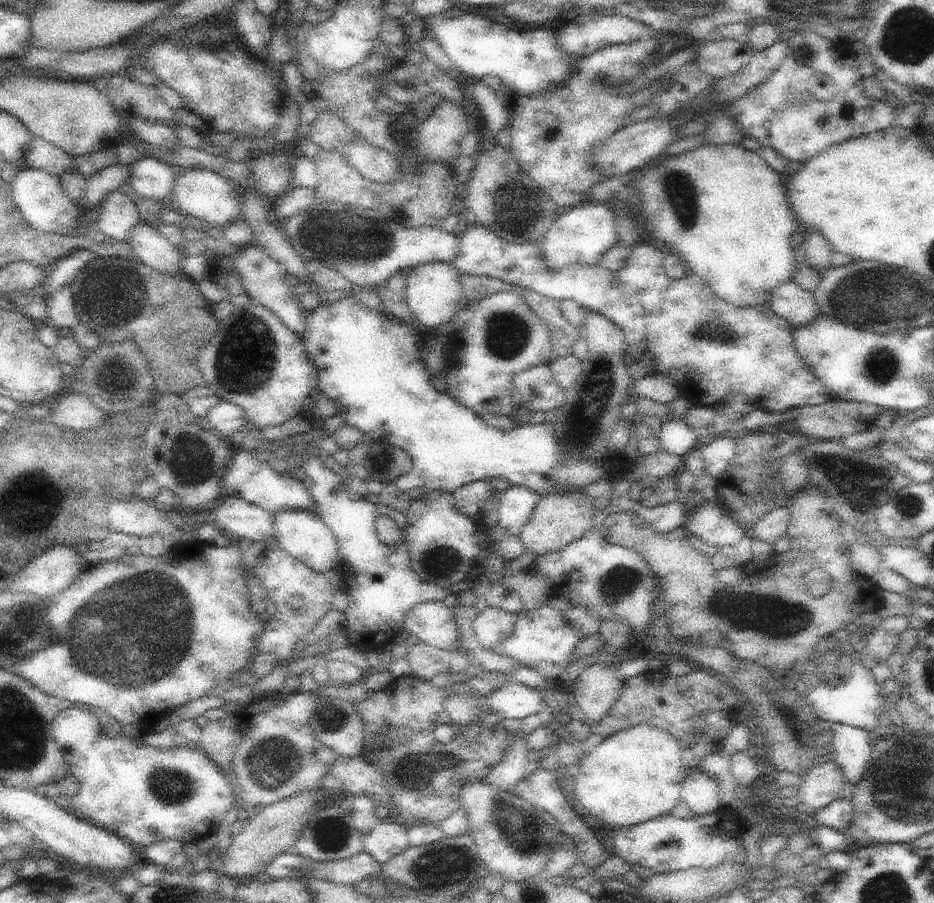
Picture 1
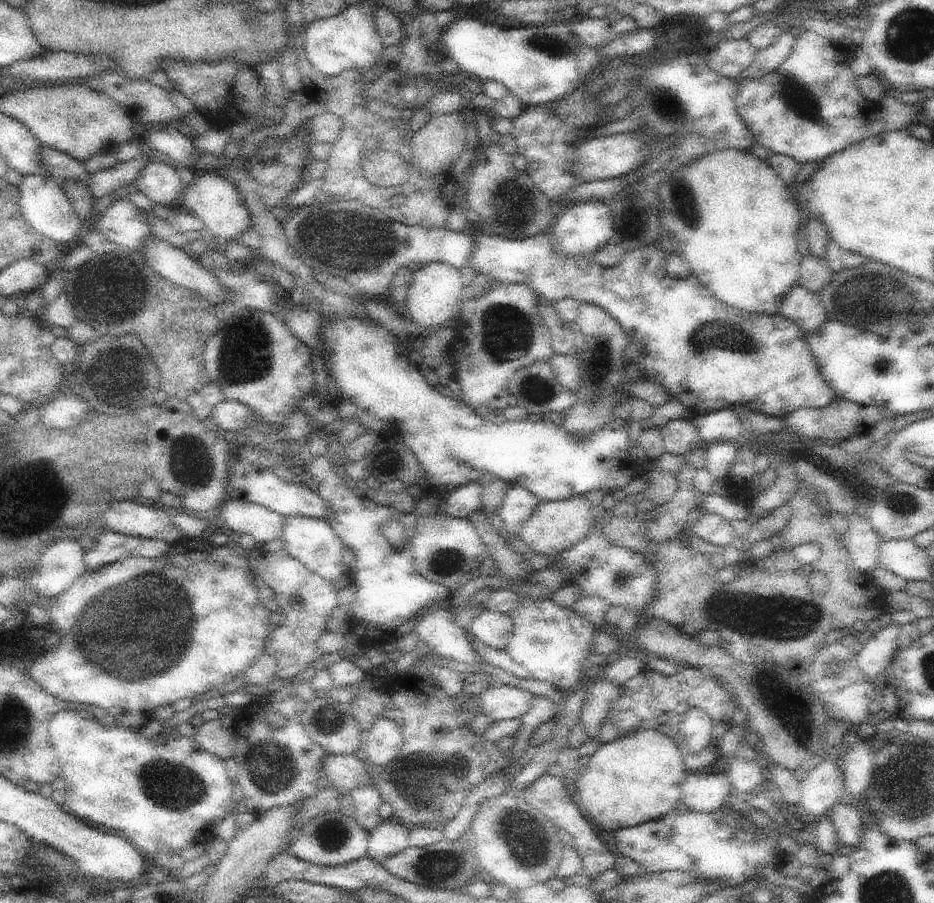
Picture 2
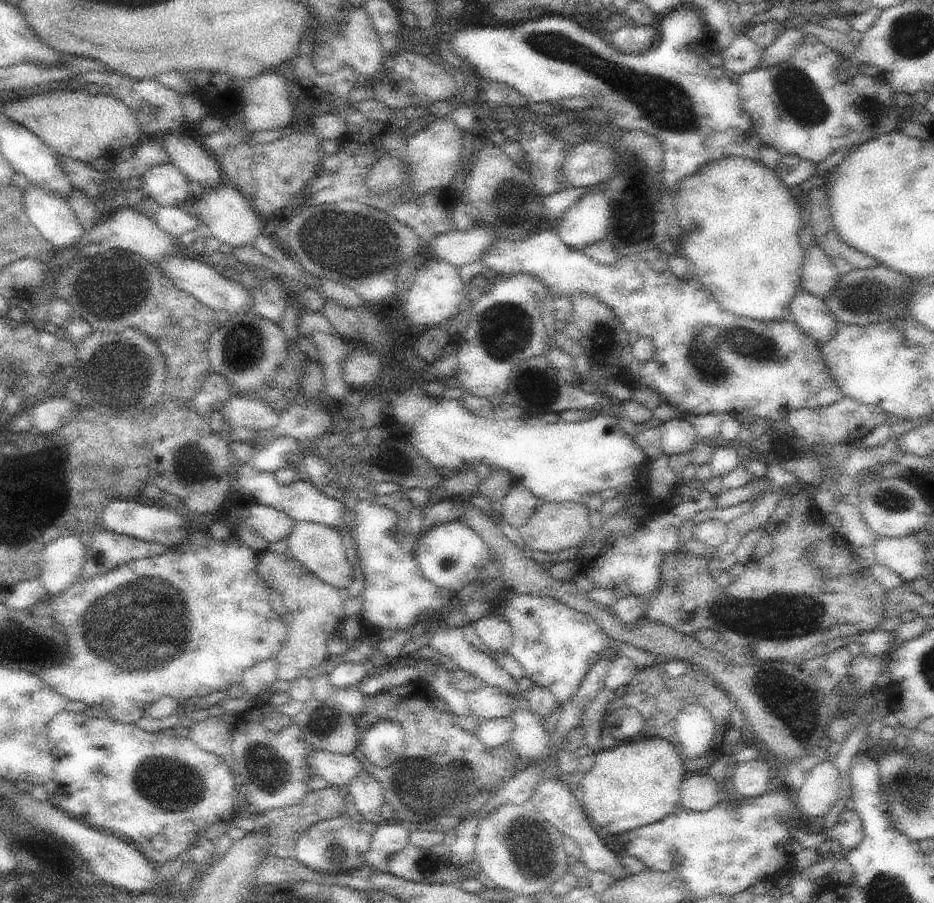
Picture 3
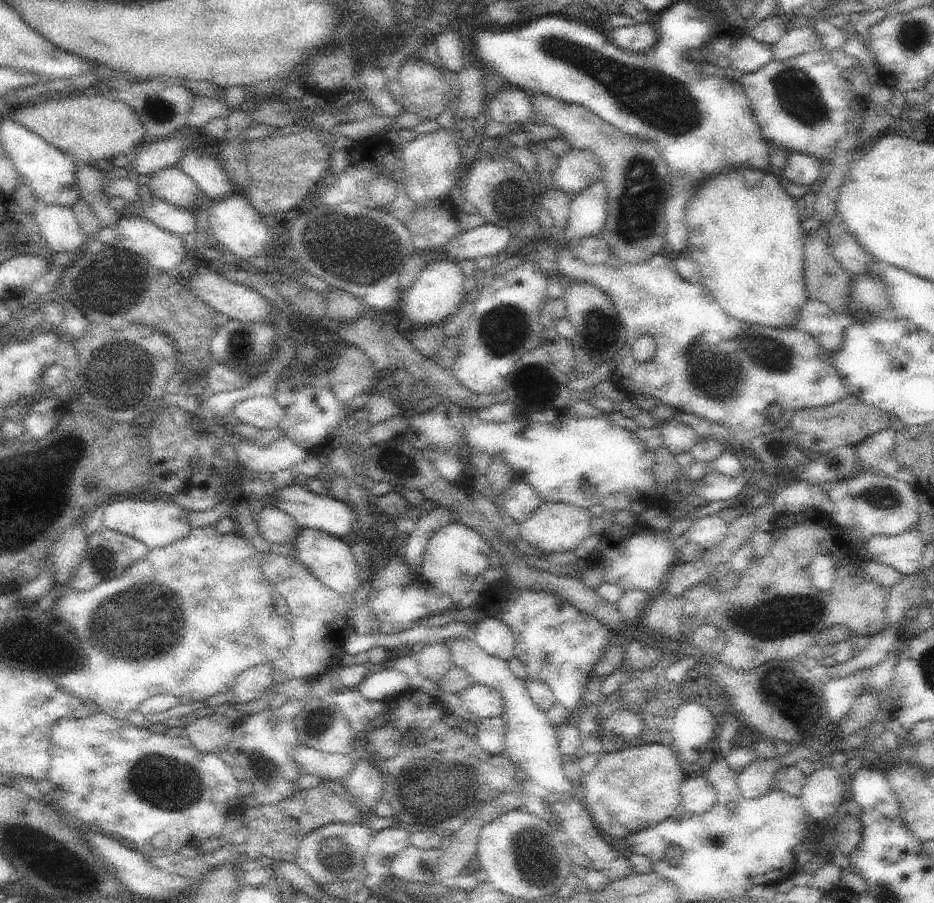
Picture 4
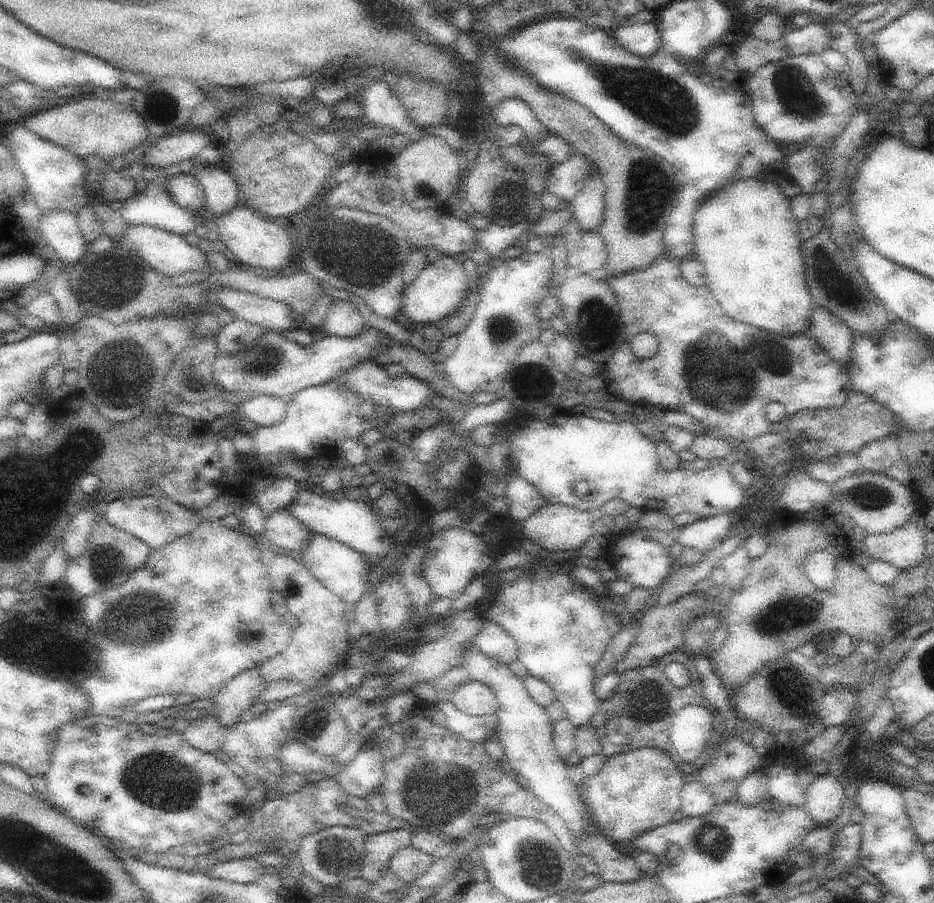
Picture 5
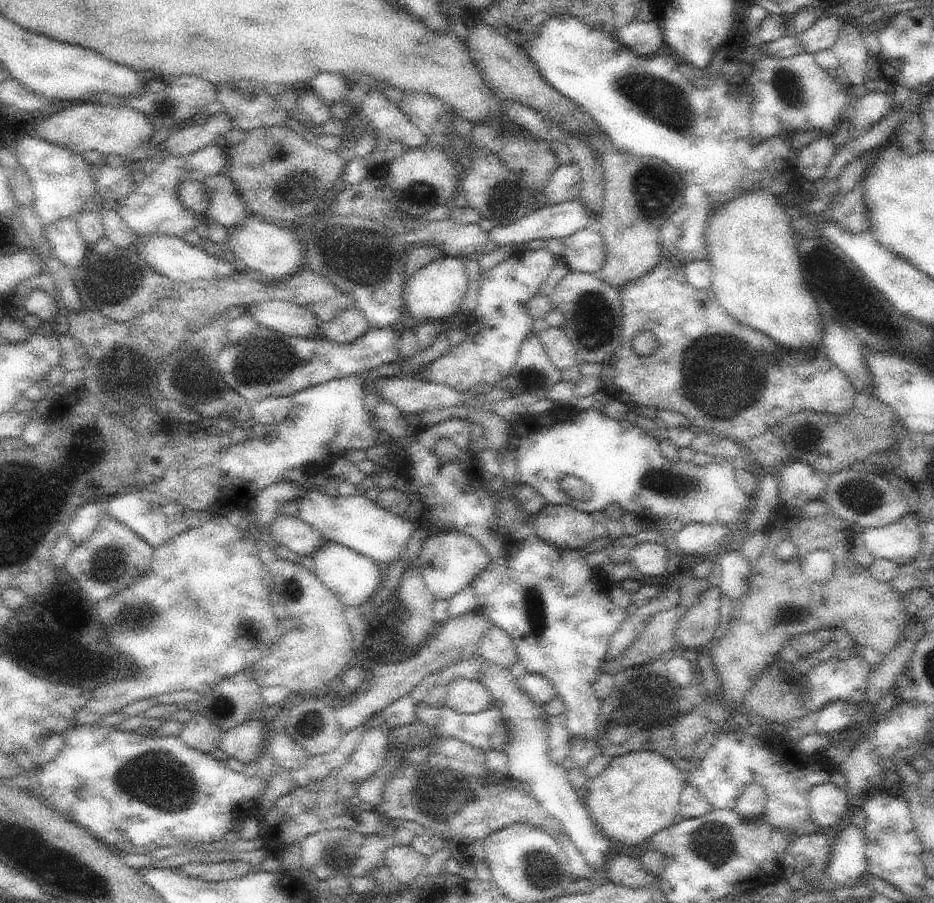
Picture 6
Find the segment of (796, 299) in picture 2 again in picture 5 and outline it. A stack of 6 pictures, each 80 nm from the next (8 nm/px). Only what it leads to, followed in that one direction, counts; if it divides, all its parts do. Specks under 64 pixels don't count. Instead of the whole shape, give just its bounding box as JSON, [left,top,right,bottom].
[808,307,853,366]

